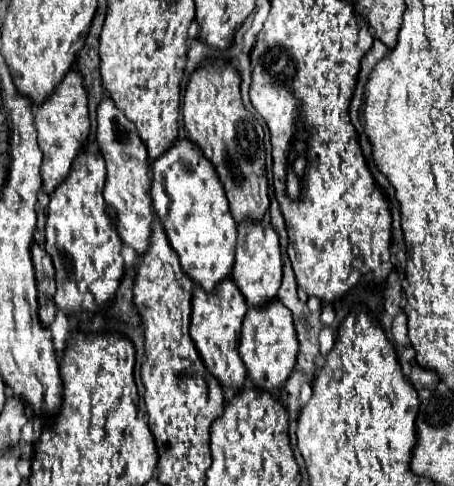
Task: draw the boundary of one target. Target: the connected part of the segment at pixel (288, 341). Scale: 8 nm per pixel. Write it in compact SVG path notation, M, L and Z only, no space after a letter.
M274 299L272 303L264 303L260 307L248 307L242 323L240 357L256 387L260 387L262 391L276 393L292 373L292 367L296 365L296 353L298 339L294 333L292 315L278 299Z

